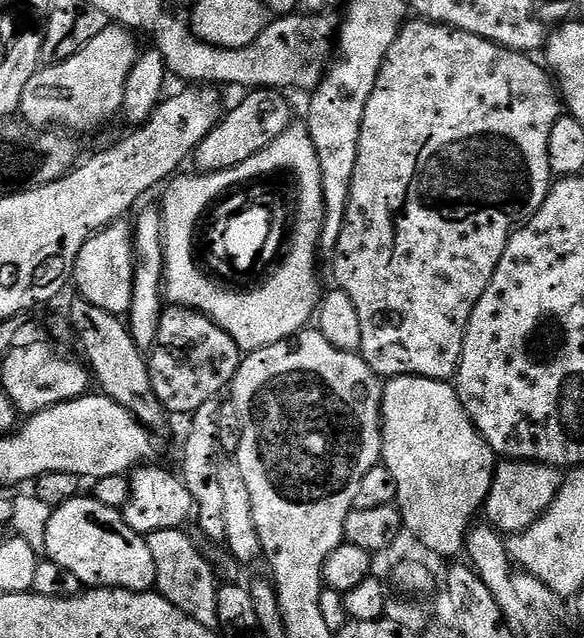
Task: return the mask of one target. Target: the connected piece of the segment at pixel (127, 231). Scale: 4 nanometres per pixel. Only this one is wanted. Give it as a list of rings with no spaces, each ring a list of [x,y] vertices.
[[[120,219],[96,233],[87,240],[85,247],[81,247],[81,255],[77,255],[75,260],[73,285],[79,288],[78,296],[94,307],[116,315],[127,315],[131,311],[134,274],[133,229],[126,220]]]

